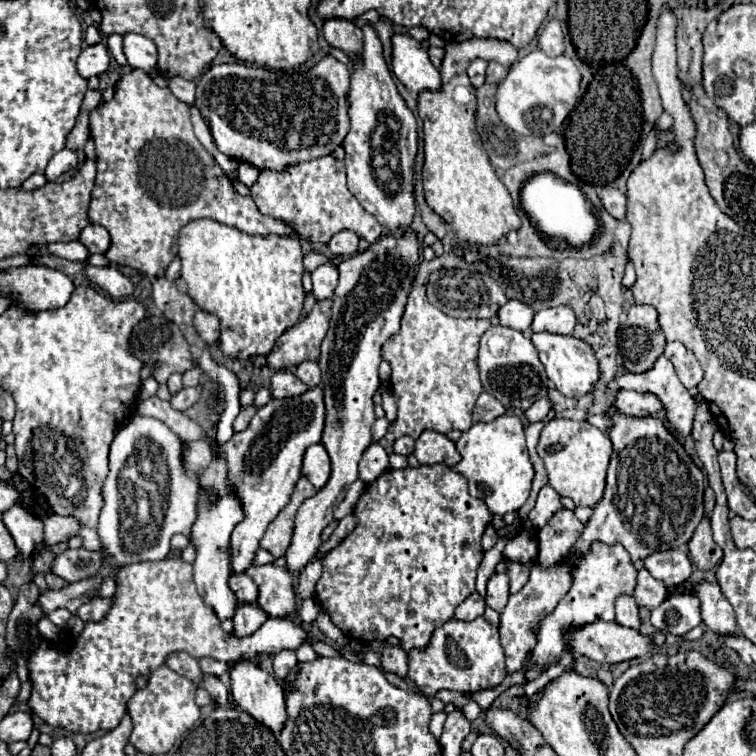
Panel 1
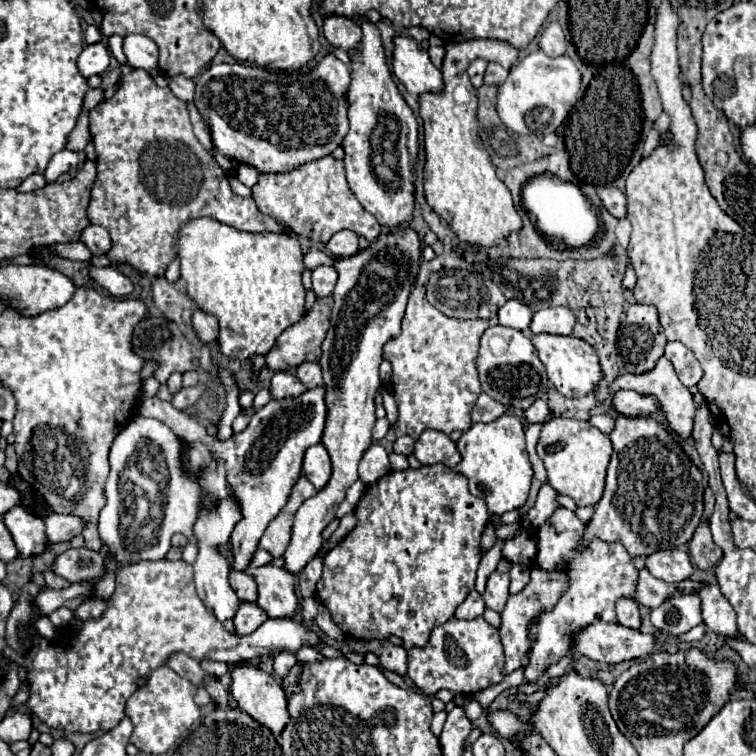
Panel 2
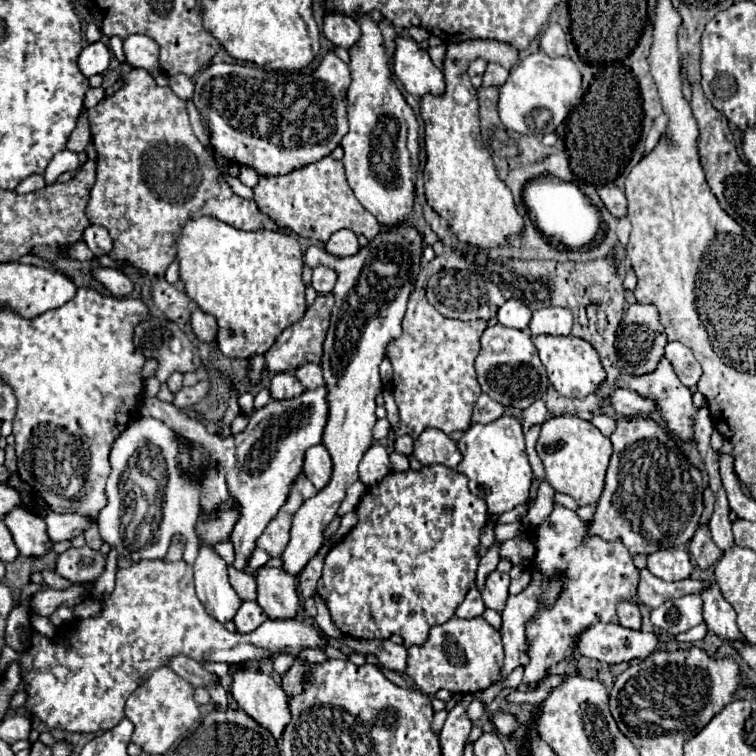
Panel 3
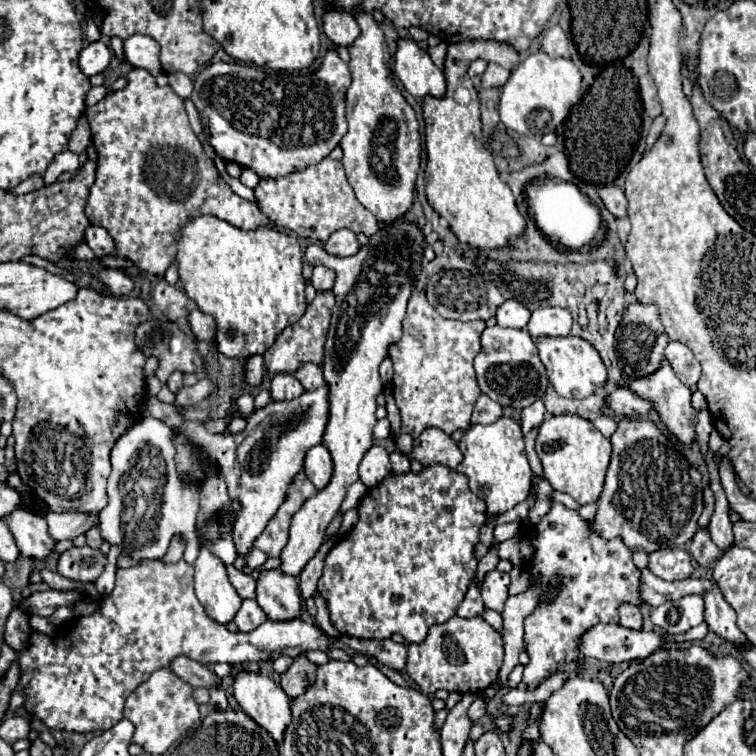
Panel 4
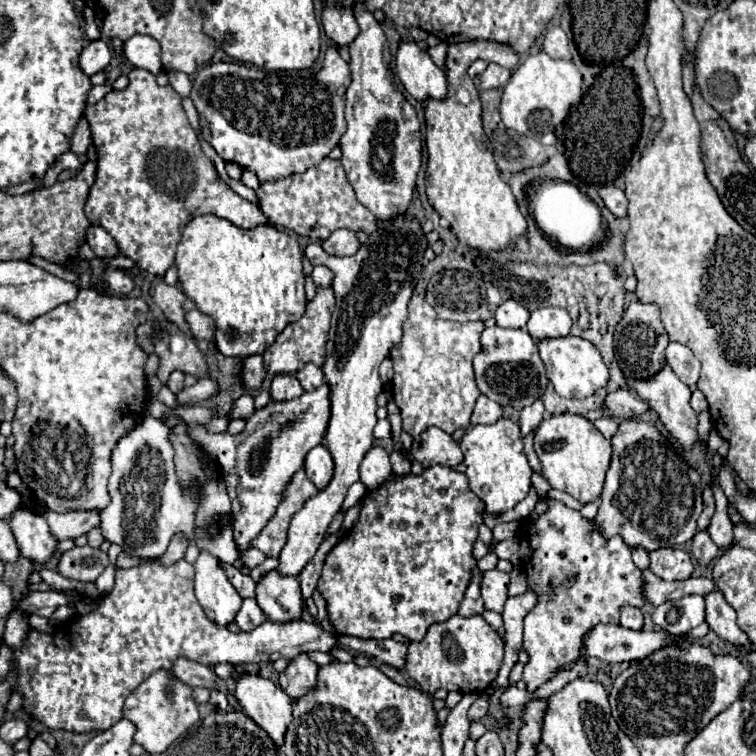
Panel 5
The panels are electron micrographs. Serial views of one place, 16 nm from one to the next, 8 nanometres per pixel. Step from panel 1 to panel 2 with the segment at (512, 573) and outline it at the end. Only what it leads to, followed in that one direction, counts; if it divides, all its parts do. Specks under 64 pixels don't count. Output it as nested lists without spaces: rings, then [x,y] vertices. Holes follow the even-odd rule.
[[[510,562],[508,576],[510,576],[510,594],[518,594],[530,580],[530,568]]]

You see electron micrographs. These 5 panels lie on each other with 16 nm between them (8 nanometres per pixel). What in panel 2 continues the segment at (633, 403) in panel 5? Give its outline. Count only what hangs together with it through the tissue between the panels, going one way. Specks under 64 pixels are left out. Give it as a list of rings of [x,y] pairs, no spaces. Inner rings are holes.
[[[618,390],[612,406],[624,416],[652,416],[660,410],[660,402],[654,396],[644,396],[632,390]]]

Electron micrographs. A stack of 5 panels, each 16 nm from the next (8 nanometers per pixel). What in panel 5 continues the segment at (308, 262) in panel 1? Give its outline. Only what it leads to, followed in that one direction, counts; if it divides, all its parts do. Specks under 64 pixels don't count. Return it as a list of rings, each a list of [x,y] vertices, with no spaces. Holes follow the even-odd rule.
[[[398,216],[396,220],[390,220],[390,222],[378,220],[378,230],[368,236],[368,242],[362,244],[354,256],[340,258],[338,262],[326,262],[326,252],[318,244],[308,244],[308,248],[304,252],[304,256],[310,260],[312,266],[324,264],[336,274],[334,286],[332,286],[332,290],[336,294],[336,306],[332,312],[332,324],[330,324],[328,342],[326,342],[326,362],[322,366],[324,378],[330,386],[330,422],[326,428],[326,436],[324,436],[326,442],[324,444],[330,450],[332,460],[334,460],[334,476],[332,476],[330,484],[324,490],[320,490],[314,498],[310,498],[302,506],[302,510],[298,510],[294,514],[294,518],[290,522],[288,542],[280,552],[280,566],[278,566],[278,570],[286,576],[298,576],[302,572],[302,568],[312,560],[318,546],[326,538],[328,524],[332,522],[332,518],[336,516],[336,512],[340,510],[340,506],[346,498],[346,490],[358,480],[358,466],[360,466],[364,454],[372,448],[372,442],[374,442],[372,428],[376,426],[376,396],[382,392],[382,380],[378,376],[378,366],[388,356],[388,350],[400,342],[402,322],[406,320],[406,306],[408,306],[412,290],[420,278],[426,246],[428,246],[428,242],[426,242],[426,236],[424,236],[420,224],[416,220],[410,220],[408,216]]]

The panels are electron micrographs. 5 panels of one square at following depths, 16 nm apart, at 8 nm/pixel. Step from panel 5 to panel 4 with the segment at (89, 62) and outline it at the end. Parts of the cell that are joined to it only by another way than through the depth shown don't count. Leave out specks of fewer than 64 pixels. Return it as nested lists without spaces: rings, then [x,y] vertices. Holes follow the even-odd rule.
[[[98,40],[98,42],[88,44],[82,50],[80,60],[78,60],[78,66],[84,72],[84,76],[94,76],[94,74],[100,74],[100,72],[104,72],[108,68],[110,58],[112,58],[110,48],[104,42]]]

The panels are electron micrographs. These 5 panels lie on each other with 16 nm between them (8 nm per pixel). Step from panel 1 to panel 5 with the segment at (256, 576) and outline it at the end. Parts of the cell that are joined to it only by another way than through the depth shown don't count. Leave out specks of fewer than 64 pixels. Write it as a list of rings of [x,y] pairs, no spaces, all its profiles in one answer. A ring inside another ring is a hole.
[[[278,570],[266,572],[256,586],[256,602],[268,620],[284,622],[302,616],[300,584],[294,576],[284,576]]]

